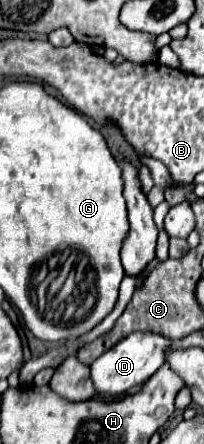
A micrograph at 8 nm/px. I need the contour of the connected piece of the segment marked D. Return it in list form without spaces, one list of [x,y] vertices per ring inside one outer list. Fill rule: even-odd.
[[[136,331],[136,333],[128,335],[126,339],[122,339],[112,349],[108,349],[90,367],[90,371],[92,371],[92,383],[94,383],[94,389],[96,389],[96,397],[110,401],[110,399],[122,397],[128,389],[132,389],[132,387],[148,381],[164,365],[164,349],[168,345],[170,345],[170,341],[166,337]]]

